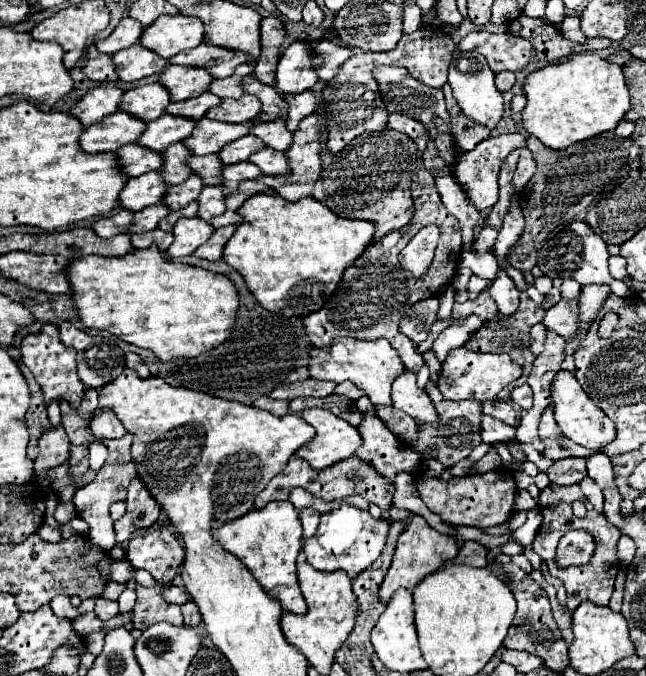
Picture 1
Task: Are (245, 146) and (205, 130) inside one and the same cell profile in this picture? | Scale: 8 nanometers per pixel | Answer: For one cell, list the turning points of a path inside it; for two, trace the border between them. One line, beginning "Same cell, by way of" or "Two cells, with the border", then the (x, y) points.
Two cells, with the border (218, 154), (218, 151), (228, 145), (228, 143), (250, 134)

